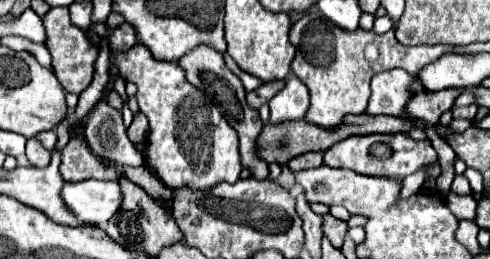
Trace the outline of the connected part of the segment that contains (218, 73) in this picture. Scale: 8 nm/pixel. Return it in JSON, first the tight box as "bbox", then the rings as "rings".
{"bbox":[179,45,269,181],"rings":[[[199,45],[199,49],[195,49],[193,53],[187,53],[187,57],[181,57],[179,65],[185,69],[187,81],[193,83],[199,91],[207,93],[211,97],[211,101],[219,107],[223,117],[229,121],[229,125],[239,133],[241,165],[251,171],[253,179],[267,181],[269,179],[269,165],[267,165],[267,161],[263,161],[259,157],[259,147],[257,147],[257,137],[263,129],[263,121],[261,121],[257,109],[253,109],[245,103],[245,87],[243,87],[241,79],[231,69],[227,69],[221,53],[215,53],[215,49],[211,49],[207,45]]]}

